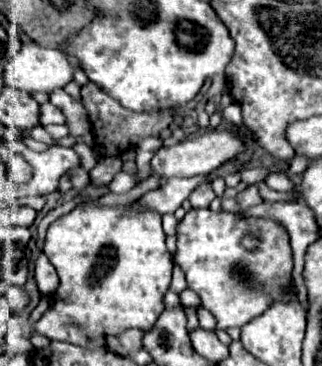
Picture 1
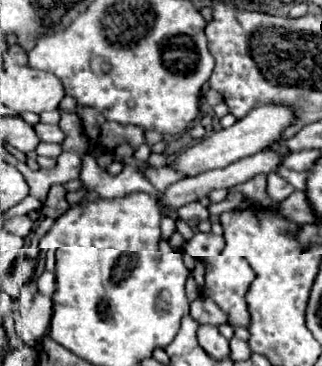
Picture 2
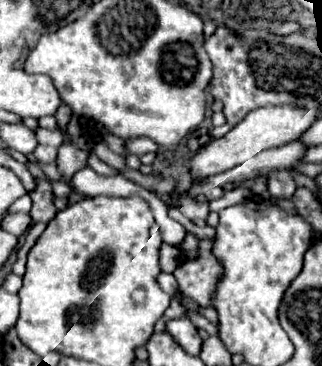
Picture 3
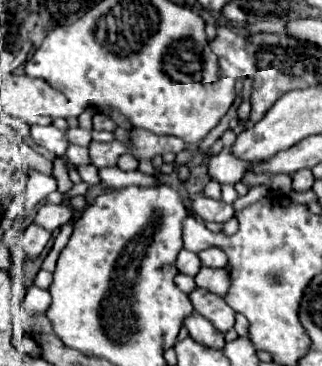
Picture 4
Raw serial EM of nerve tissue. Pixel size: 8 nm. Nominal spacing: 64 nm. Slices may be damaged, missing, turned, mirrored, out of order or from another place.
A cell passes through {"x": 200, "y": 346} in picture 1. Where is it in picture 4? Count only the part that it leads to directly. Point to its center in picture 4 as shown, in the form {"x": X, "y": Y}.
{"x": 202, "y": 330}

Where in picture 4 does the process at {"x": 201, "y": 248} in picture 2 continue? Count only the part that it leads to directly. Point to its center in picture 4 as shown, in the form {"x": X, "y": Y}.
{"x": 218, "y": 281}

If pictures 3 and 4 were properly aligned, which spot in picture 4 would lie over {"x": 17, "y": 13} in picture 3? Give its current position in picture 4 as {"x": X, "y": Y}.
{"x": 18, "y": 14}

